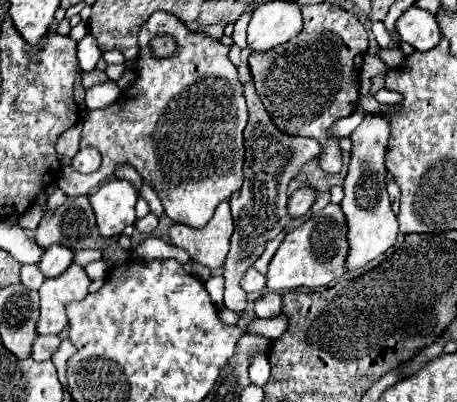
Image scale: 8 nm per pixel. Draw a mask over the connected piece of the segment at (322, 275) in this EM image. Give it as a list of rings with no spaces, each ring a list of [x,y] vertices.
[[[328,203],[320,215],[310,217],[306,223],[290,231],[282,245],[278,247],[276,255],[268,265],[268,289],[270,291],[290,291],[298,287],[320,289],[326,287],[336,277],[346,273],[346,259],[348,259],[348,225],[340,205]]]

